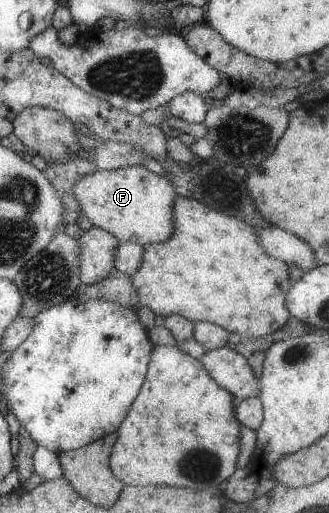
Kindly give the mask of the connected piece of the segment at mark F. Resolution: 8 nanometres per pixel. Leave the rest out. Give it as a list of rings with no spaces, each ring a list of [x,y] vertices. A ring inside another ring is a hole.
[[[127,166],[116,170],[98,170],[81,177],[73,189],[82,214],[92,226],[107,231],[119,242],[131,242],[143,247],[145,244],[164,242],[174,230],[172,207],[178,192],[169,183],[169,176],[158,176],[144,166]]]

